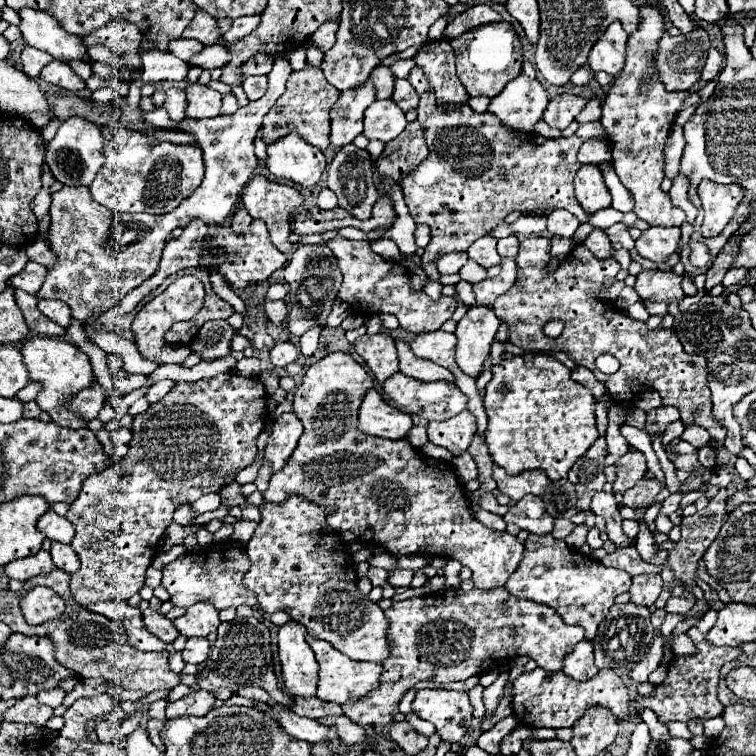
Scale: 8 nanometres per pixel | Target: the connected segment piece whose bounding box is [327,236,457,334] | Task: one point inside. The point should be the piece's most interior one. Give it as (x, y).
(371, 285)

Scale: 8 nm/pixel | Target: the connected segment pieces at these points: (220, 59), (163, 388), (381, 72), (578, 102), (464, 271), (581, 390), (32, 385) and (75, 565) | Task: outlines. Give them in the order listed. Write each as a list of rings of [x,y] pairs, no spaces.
[[[217,44],[217,46],[205,46],[187,64],[189,66],[199,66],[203,70],[213,70],[213,68],[223,68],[225,60],[229,60],[229,52],[225,50],[223,44]]]
[[[161,380],[161,382],[155,382],[155,384],[151,384],[149,386],[149,390],[147,390],[147,394],[145,394],[145,400],[149,402],[149,404],[153,404],[153,402],[159,402],[169,390],[173,388],[173,382],[171,380]]]
[[[377,66],[371,74],[371,82],[377,88],[377,98],[389,98],[395,88],[395,76],[387,66]]]
[[[571,94],[555,96],[555,98],[549,102],[549,106],[547,106],[545,114],[543,114],[543,120],[545,120],[551,128],[563,130],[563,128],[567,128],[567,126],[575,120],[575,116],[583,110],[585,104],[587,104],[587,100],[581,98],[581,96],[571,96]]]
[[[469,262],[469,264],[465,264],[465,266],[461,268],[459,276],[461,276],[461,280],[465,280],[465,282],[477,284],[477,282],[481,282],[481,280],[487,278],[487,270],[481,268],[481,266],[477,266],[475,262]]]
[[[547,354],[513,356],[511,360],[503,360],[501,364],[493,366],[491,372],[493,372],[493,378],[485,388],[487,392],[483,398],[483,406],[489,416],[485,442],[489,446],[489,454],[493,462],[505,468],[513,476],[525,470],[541,470],[551,482],[567,478],[567,472],[571,470],[571,466],[599,438],[595,428],[593,394],[583,384],[577,384],[575,380],[571,380],[571,370]]]
[[[30,382],[25,388],[20,390],[16,397],[23,403],[30,402],[35,400],[39,390],[41,389],[41,385],[37,382]]]
[[[53,542],[51,544],[51,556],[57,568],[75,574],[79,570],[79,556],[77,552],[71,548],[71,544],[63,544],[63,542]]]

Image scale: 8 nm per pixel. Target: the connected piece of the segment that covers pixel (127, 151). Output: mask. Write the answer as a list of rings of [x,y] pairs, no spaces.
[[[103,128],[105,164],[89,186],[93,200],[113,212],[167,214],[175,210],[201,184],[205,164],[199,146],[159,142],[129,128]]]

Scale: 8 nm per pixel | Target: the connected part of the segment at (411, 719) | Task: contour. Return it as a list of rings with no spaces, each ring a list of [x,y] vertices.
[[[413,712],[405,715],[405,717],[406,721],[408,721],[412,725],[412,727],[417,730],[417,732],[423,734],[426,737],[429,737],[436,731],[435,727],[433,726],[433,724],[431,724],[431,722],[422,720]]]

